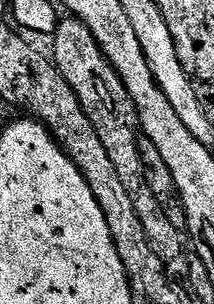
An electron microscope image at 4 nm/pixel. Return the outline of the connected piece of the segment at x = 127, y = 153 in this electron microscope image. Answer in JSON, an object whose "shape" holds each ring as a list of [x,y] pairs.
{"shape":[[[68,16],[60,20],[53,34],[53,40],[55,40],[55,46],[49,49],[53,64],[59,68],[59,73],[65,79],[65,83],[73,87],[89,123],[93,123],[93,131],[101,135],[105,152],[108,153],[113,167],[117,167],[117,175],[121,175],[121,183],[129,187],[129,195],[133,195],[133,207],[141,218],[141,224],[145,227],[145,235],[149,235],[149,243],[153,243],[153,251],[157,251],[161,263],[167,269],[168,277],[186,278],[188,254],[185,250],[183,251],[185,237],[181,230],[173,227],[173,223],[169,223],[165,211],[161,211],[157,199],[153,199],[153,191],[149,191],[145,183],[143,164],[139,154],[141,136],[139,116],[129,91],[125,91],[125,83],[121,83],[121,75],[117,75],[109,59],[105,59],[101,47],[97,47],[97,39],[93,39],[93,31],[89,31],[89,27],[85,27],[85,23],[81,23],[76,17]]]}

